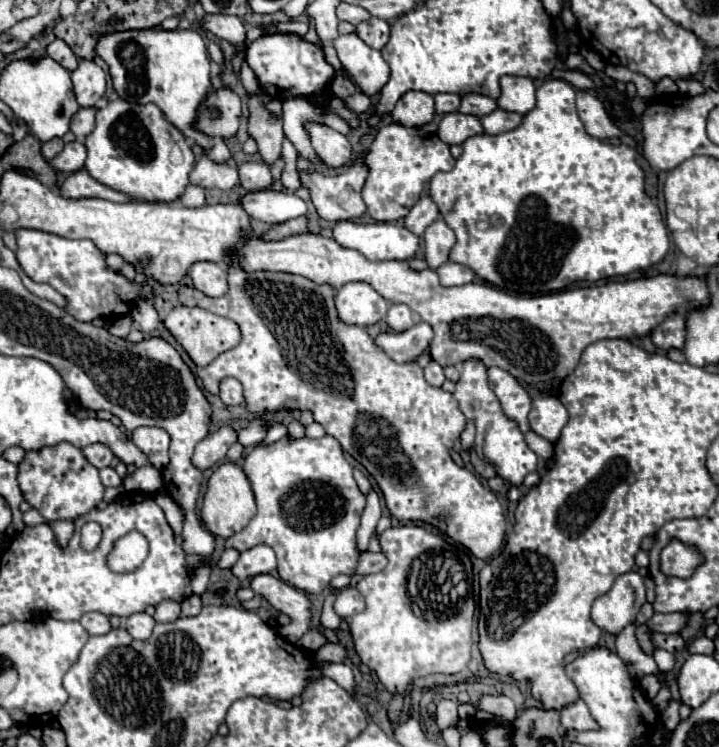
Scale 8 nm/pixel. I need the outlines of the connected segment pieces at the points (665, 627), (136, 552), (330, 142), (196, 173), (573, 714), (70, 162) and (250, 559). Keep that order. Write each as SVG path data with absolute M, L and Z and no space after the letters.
M655 613L653 619L647 621L651 631L659 633L679 633L681 627L687 623L689 615L665 615L665 613Z
M131 531L115 543L109 555L109 567L113 571L135 571L145 559L147 549L149 541L145 539L145 535L141 535L139 531Z
M315 123L309 125L309 135L313 149L329 167L343 167L351 163L351 145L347 137L333 131L331 127L321 127Z
M201 157L191 171L191 183L201 185L201 187L217 187L217 189L233 189L237 187L239 181L239 169L229 167L229 165L219 165L211 161L209 157Z
M579 699L577 703L561 709L561 725L565 727L565 731L575 729L575 731L597 731L599 725L593 719L593 715L589 713L587 705Z
M73 141L69 145L65 145L65 149L61 151L61 155L57 155L55 159L49 161L49 165L55 171L63 171L63 173L75 173L79 169L83 169L87 159L87 147L81 141Z
M257 545L249 551L243 551L239 561L231 567L231 573L237 579L253 579L261 573L271 573L275 569L275 553L267 545Z

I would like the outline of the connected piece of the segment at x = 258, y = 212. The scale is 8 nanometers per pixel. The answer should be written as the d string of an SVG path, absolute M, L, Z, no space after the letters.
M273 189L245 193L237 201L251 219L279 225L307 213L307 205L293 193L277 193Z

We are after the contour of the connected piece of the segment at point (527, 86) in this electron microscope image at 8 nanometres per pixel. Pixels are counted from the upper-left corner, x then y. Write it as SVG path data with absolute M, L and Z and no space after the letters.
M513 75L501 77L501 97L497 99L501 109L525 115L535 107L535 101L535 85L531 79Z

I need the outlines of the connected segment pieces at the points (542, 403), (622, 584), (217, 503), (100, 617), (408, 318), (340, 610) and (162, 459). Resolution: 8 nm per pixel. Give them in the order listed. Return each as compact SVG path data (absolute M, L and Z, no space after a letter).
M553 395L537 397L533 401L531 413L529 413L529 425L531 425L531 431L541 435L543 439L555 443L563 427L567 425L567 421L569 421L569 413L557 397Z
M629 571L625 575L619 575L611 591L593 603L591 619L599 629L611 635L619 635L629 623L635 621L643 605L645 581L639 573Z
M237 463L219 465L207 481L207 491L201 507L201 521L209 533L221 539L229 539L231 535L243 531L247 523L255 517L255 499L249 487L249 481Z
M85 613L81 617L81 625L87 629L89 635L105 635L111 631L111 623L109 623L109 617L103 615L103 613Z
M391 305L387 311L387 317L385 317L385 323L393 331L405 331L405 329L413 327L413 313L405 305Z
M345 587L337 593L337 599L335 599L335 613L339 617L351 617L355 613L361 613L365 609L365 599L363 595L353 589L353 587Z
M137 427L133 431L133 443L149 457L149 461L161 469L169 463L171 437L161 427Z

